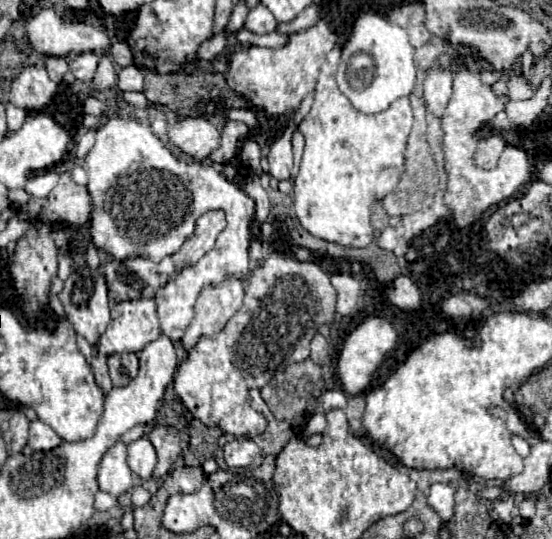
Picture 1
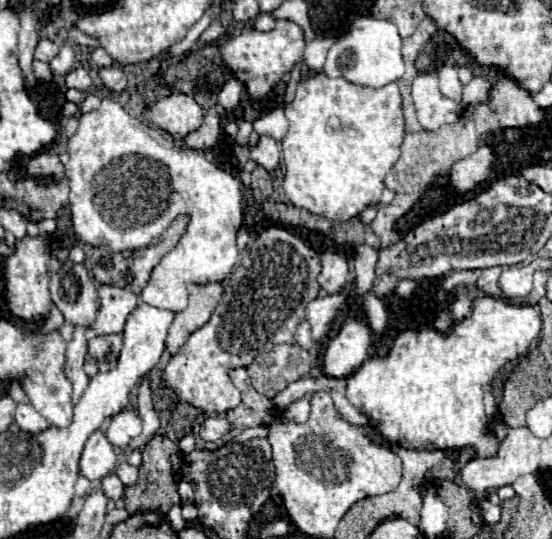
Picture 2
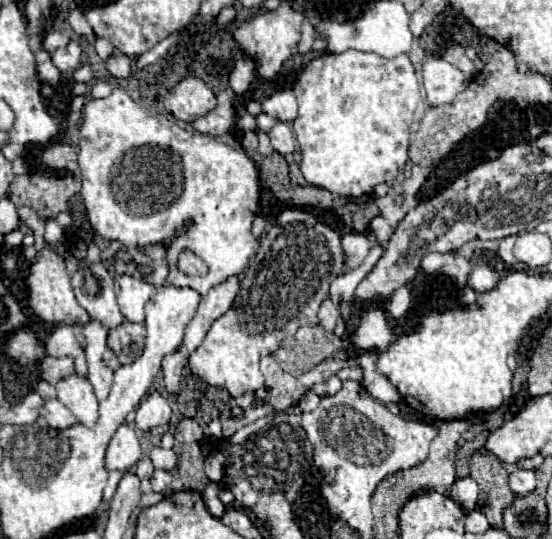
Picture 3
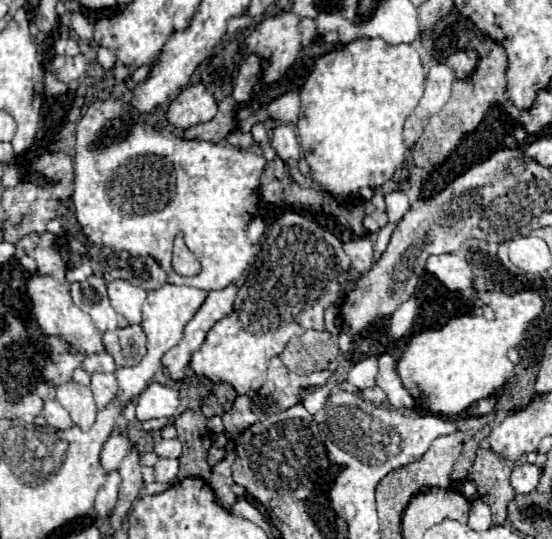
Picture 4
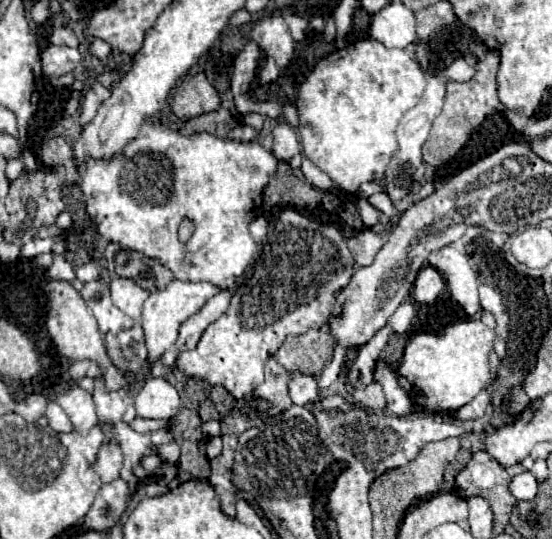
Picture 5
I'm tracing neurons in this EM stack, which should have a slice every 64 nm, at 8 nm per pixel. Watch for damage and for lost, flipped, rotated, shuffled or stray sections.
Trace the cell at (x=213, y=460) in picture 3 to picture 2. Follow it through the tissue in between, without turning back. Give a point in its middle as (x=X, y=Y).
(x=185, y=489)

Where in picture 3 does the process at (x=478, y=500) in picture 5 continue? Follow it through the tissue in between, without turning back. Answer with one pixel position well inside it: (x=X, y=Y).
(x=477, y=523)

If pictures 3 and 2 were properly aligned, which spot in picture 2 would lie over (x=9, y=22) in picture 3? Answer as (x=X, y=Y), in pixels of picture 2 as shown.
(x=4, y=26)

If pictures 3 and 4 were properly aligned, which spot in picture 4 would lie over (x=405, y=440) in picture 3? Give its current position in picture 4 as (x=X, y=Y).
(x=410, y=437)

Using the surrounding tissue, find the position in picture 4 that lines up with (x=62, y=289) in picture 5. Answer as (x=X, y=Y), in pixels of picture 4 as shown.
(x=57, y=294)

